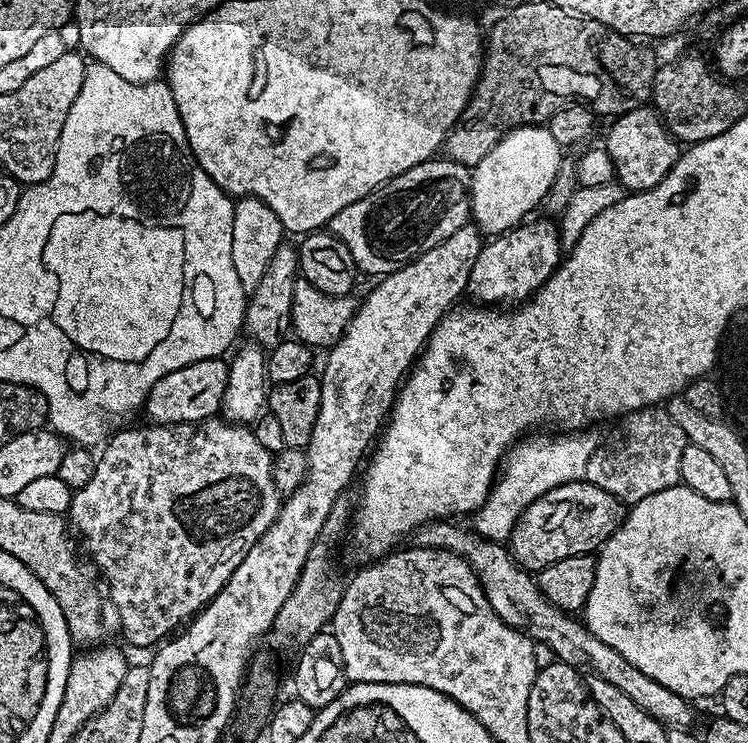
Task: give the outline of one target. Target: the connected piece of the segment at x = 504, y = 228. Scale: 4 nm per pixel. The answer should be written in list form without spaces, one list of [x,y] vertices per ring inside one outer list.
[[[523,124],[520,128],[511,128],[503,138],[476,167],[471,169],[472,187],[470,189],[470,220],[475,227],[479,228],[485,237],[495,238],[504,232],[509,232],[521,223],[536,206],[543,203],[550,186],[560,169],[561,157],[556,157],[558,146],[554,142],[554,134],[546,126]]]

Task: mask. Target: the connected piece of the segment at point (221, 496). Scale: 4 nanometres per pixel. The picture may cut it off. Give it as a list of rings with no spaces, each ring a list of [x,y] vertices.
[[[223,418],[199,424],[149,423],[147,427],[117,431],[103,445],[94,478],[73,491],[70,524],[78,536],[80,531],[79,539],[82,544],[84,539],[87,555],[102,577],[107,595],[112,595],[125,638],[136,648],[151,649],[218,595],[250,546],[274,522],[282,497],[274,486],[273,453],[258,442],[251,427],[230,424]]]

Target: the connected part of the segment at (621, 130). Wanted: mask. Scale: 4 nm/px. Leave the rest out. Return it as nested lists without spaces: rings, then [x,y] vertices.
[[[651,106],[635,108],[626,114],[615,117],[609,124],[612,125],[608,128],[608,137],[602,140],[602,147],[610,154],[610,162],[614,162],[615,183],[621,184],[628,192],[645,192],[658,186],[658,182],[662,182],[662,178],[666,178],[666,174],[670,174],[674,162],[678,162],[682,145],[679,140],[668,133],[668,127],[661,122],[656,109]]]

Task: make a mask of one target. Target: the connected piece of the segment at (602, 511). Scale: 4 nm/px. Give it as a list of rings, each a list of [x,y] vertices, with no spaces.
[[[575,480],[554,486],[554,490],[546,490],[542,498],[530,502],[512,527],[512,557],[520,567],[535,574],[561,558],[570,558],[583,552],[595,553],[615,534],[625,515],[621,501],[616,500],[614,494],[606,494],[606,490],[594,486],[589,480]]]

